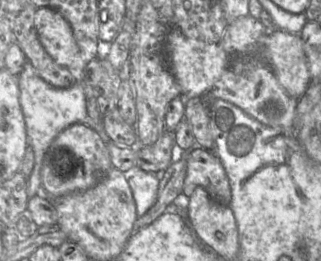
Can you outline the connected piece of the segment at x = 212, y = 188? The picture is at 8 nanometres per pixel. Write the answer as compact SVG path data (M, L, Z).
M196 145L187 152L186 159L187 172L183 196L189 198L200 186L215 202L229 206L231 187L226 171L217 155Z

